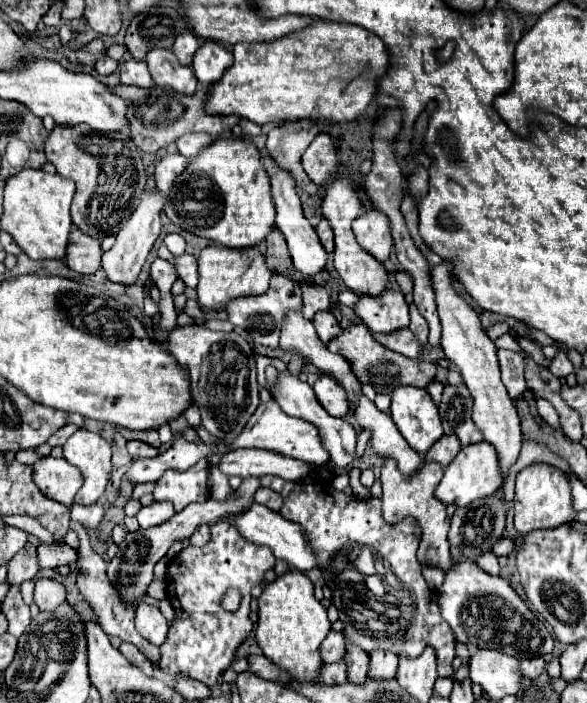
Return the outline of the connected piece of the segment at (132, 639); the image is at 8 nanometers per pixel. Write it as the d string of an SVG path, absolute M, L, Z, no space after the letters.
M82 533L78 535L80 537L80 549L78 549L78 577L76 577L76 587L80 591L80 595L88 601L88 605L92 607L96 619L98 619L98 625L106 631L106 635L110 637L120 637L122 641L128 641L132 645L136 645L152 663L158 661L160 657L160 649L156 645L152 645L150 641L146 641L142 635L138 635L136 627L134 627L134 609L132 607L122 607L124 603L118 599L112 583L108 581L106 577L106 563L104 559L92 551L90 547L90 539L88 539L88 533Z

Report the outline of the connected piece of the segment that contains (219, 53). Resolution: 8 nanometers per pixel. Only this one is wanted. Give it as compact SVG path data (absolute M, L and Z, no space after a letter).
M208 41L196 51L192 69L202 85L214 85L224 75L228 63L232 63L232 53L220 43Z

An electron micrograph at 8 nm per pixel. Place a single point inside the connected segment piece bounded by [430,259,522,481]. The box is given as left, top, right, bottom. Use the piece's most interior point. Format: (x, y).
(464, 341)

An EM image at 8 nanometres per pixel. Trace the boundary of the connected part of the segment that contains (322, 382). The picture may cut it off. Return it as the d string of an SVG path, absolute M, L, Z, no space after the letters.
M322 375L318 377L318 381L314 383L314 393L318 397L318 401L322 403L322 407L334 415L334 417L344 417L348 413L348 401L346 401L346 393L344 389L334 383L334 379Z

